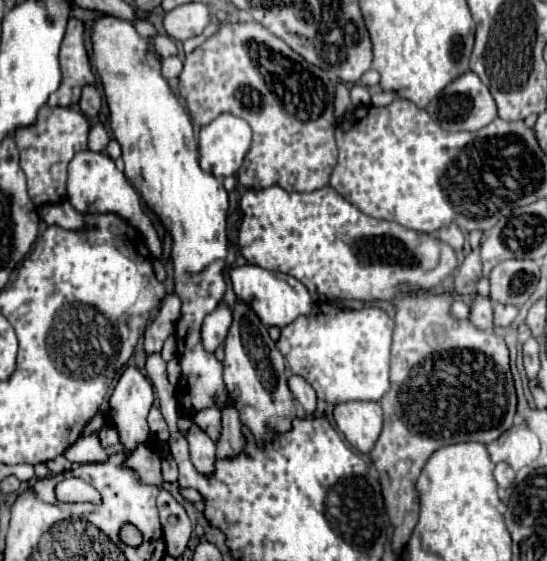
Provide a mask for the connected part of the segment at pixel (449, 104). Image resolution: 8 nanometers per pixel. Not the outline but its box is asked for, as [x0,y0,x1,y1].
[427,71,497,131]

